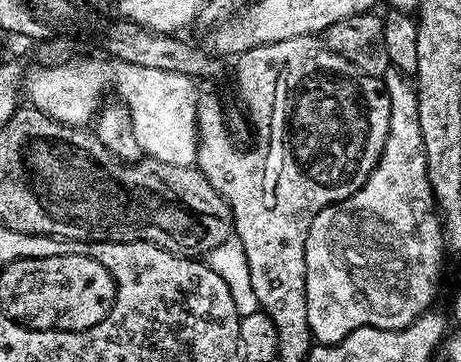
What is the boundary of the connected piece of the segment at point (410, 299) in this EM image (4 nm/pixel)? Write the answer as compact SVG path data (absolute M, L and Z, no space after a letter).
M391 68L382 75L383 87L387 89L389 96L389 132L385 140L385 148L381 152L378 164L373 168L369 180L353 196L317 212L313 224L309 228L309 236L305 240L305 296L307 297L307 319L311 329L311 337L320 346L332 346L349 332L353 332L362 326L372 326L382 330L403 330L413 320L426 314L436 305L435 297L439 294L439 277L443 274L443 250L445 251L445 235L443 223L437 213L435 197L431 191L431 185L427 179L427 161L425 160L425 144L421 140L421 124L417 120L417 96L412 79L408 75L400 74L398 70Z

